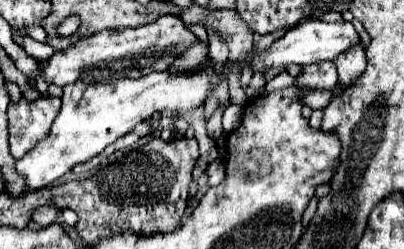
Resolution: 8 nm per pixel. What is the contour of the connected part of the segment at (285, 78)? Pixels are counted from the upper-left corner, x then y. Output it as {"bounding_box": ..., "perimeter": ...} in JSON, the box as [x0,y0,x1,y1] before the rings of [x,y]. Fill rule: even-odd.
{"bounding_box":[265,70,295,93],"perimeter":[[[286,70],[278,74],[274,79],[267,82],[265,85],[265,93],[270,93],[275,90],[281,90],[291,86],[295,81],[295,77],[291,76]]]}

